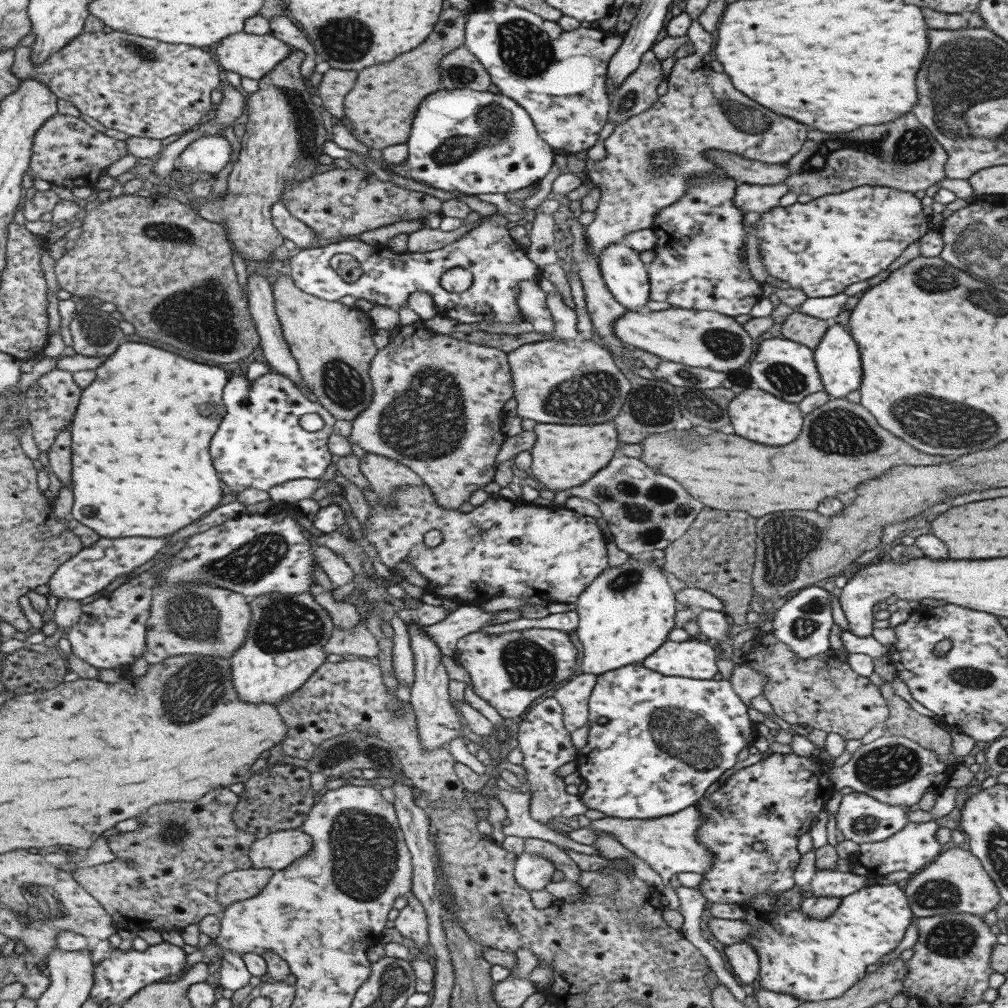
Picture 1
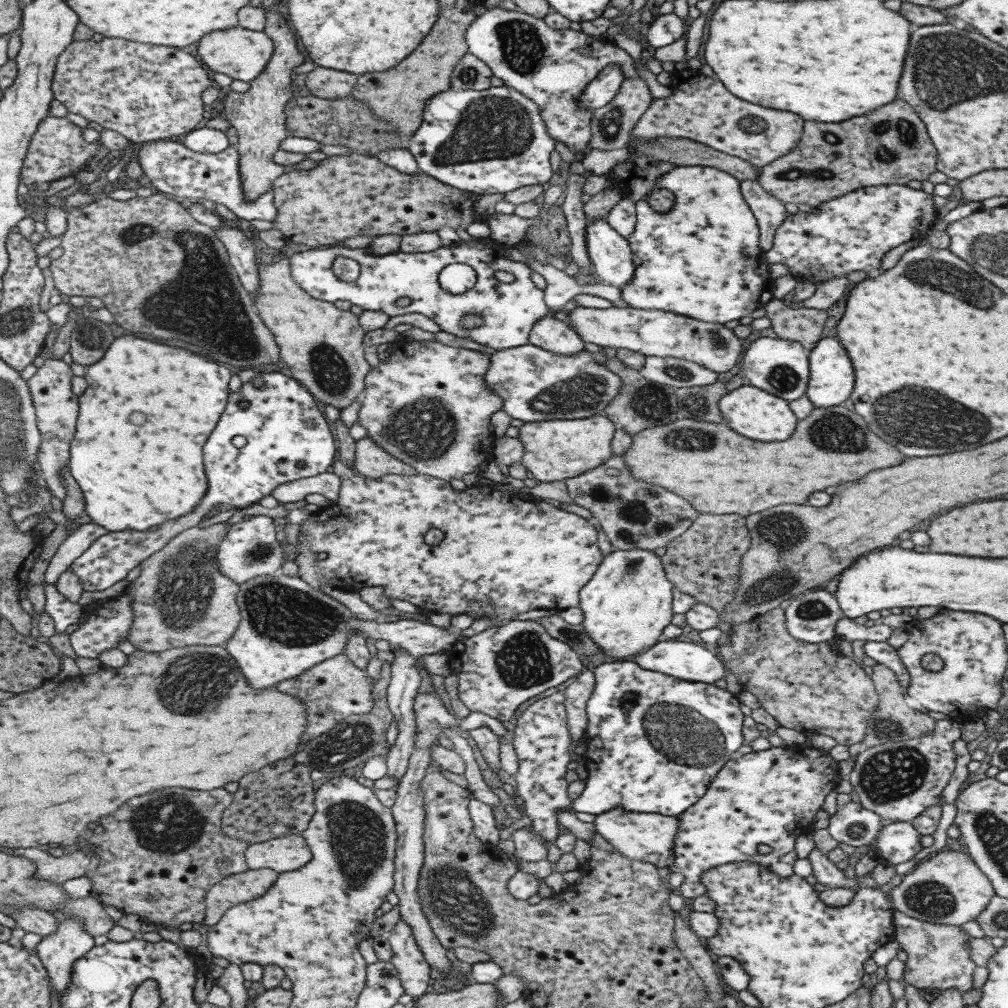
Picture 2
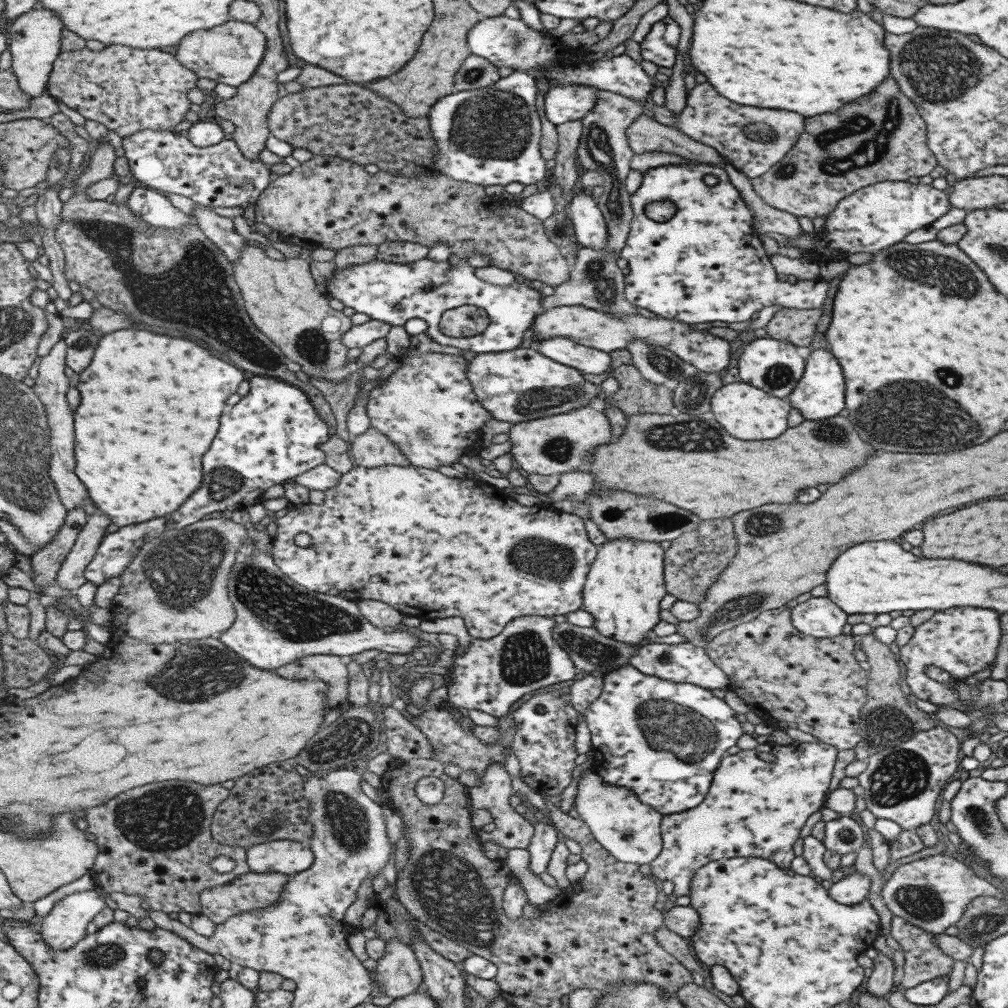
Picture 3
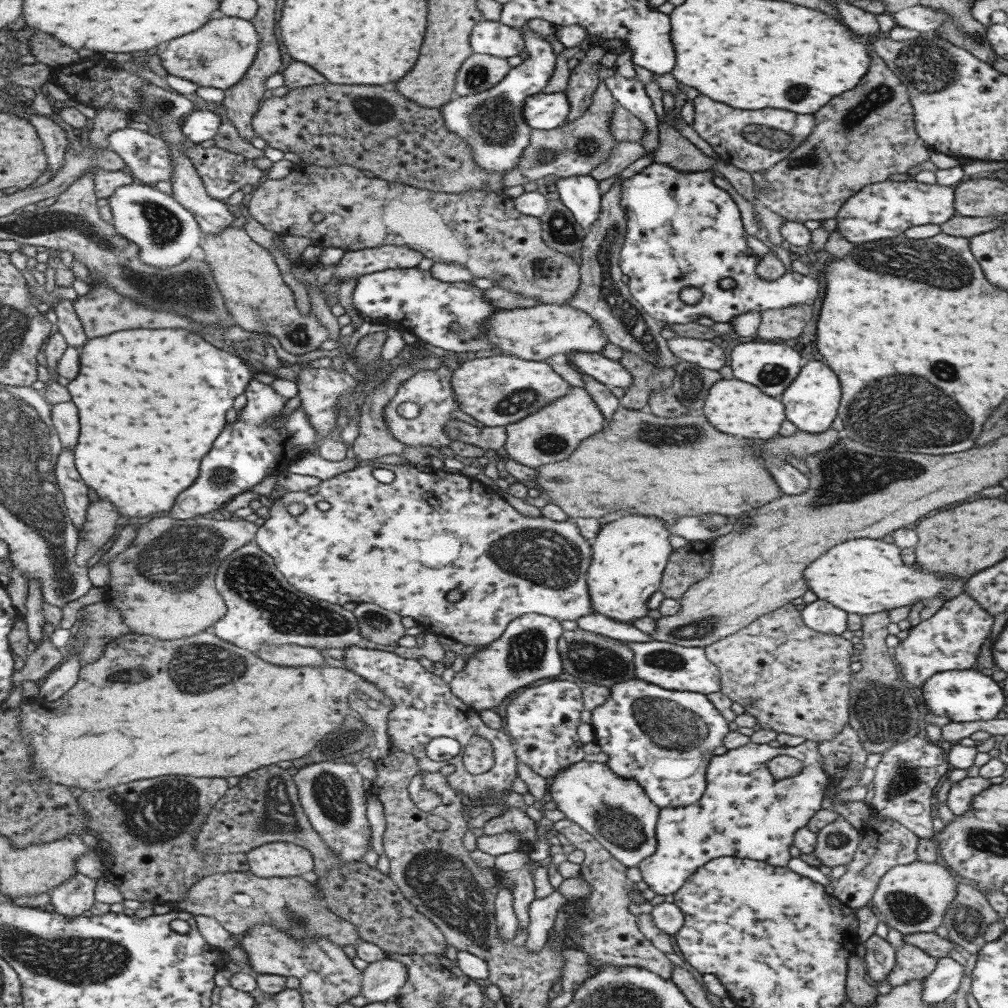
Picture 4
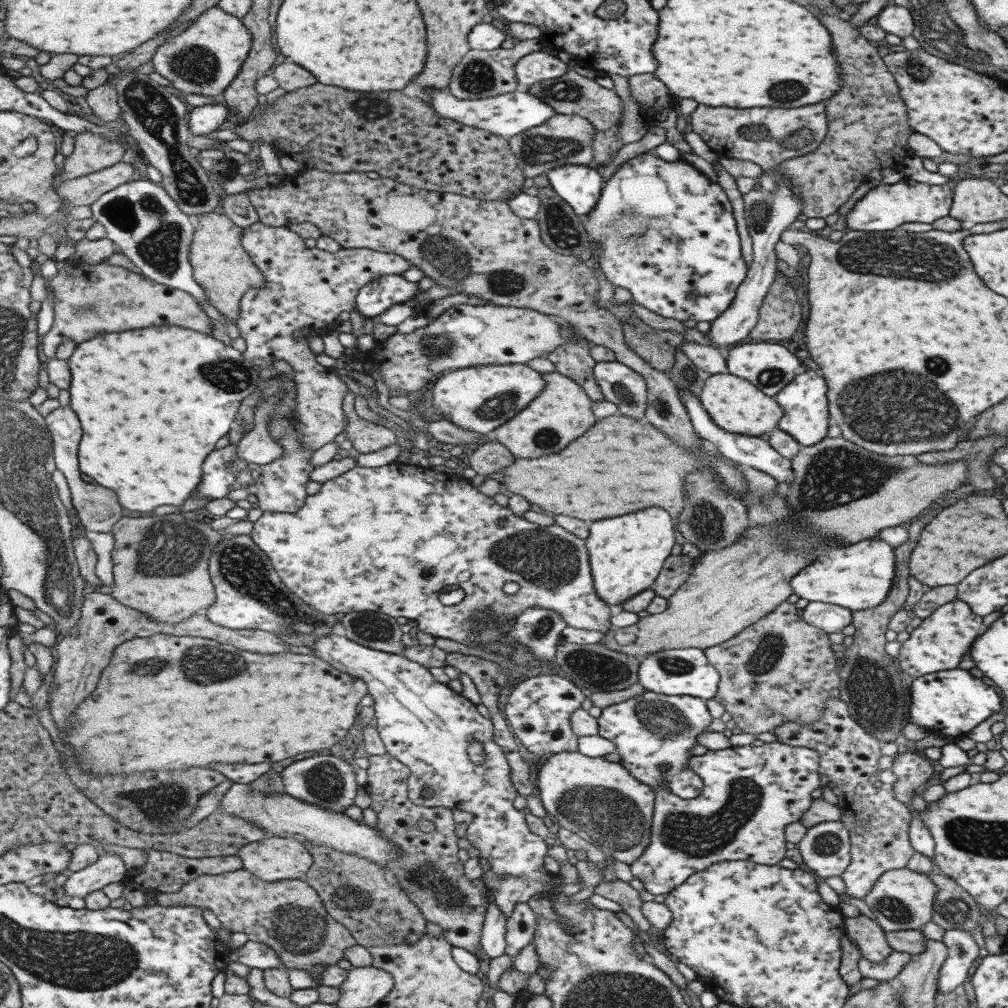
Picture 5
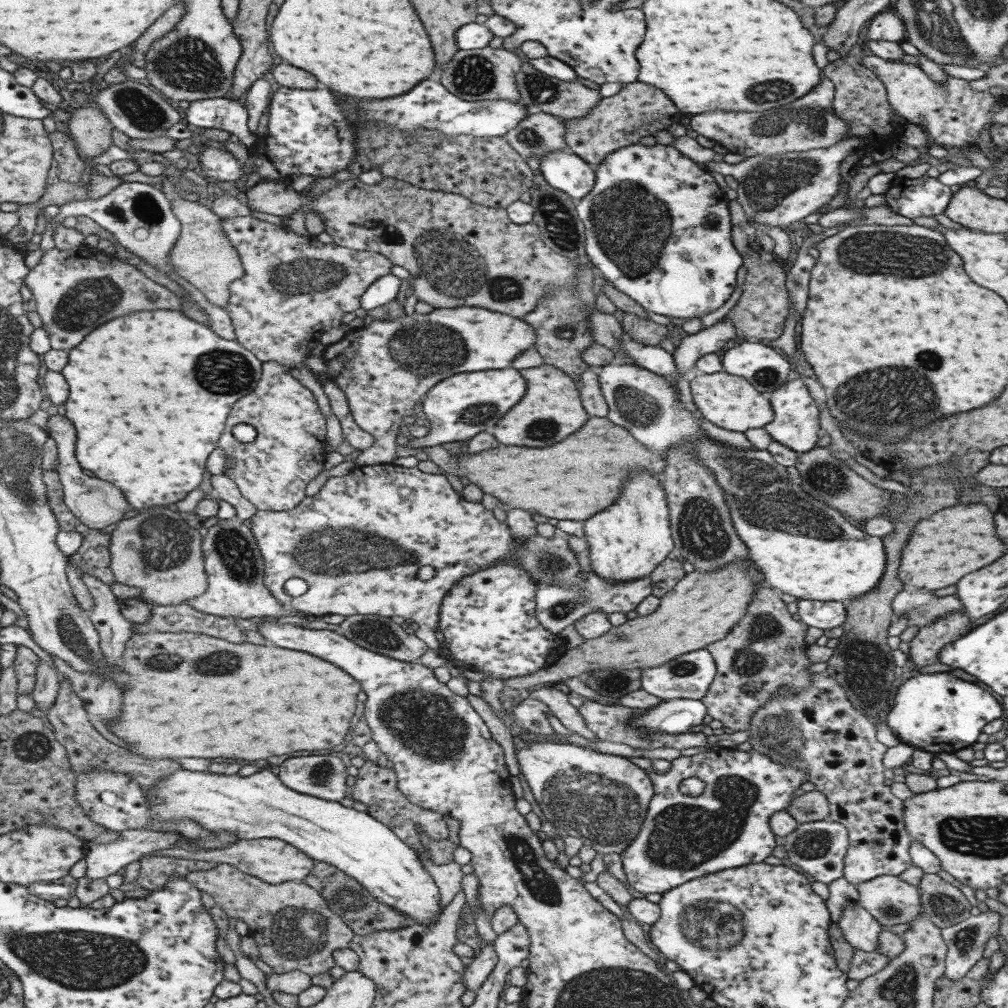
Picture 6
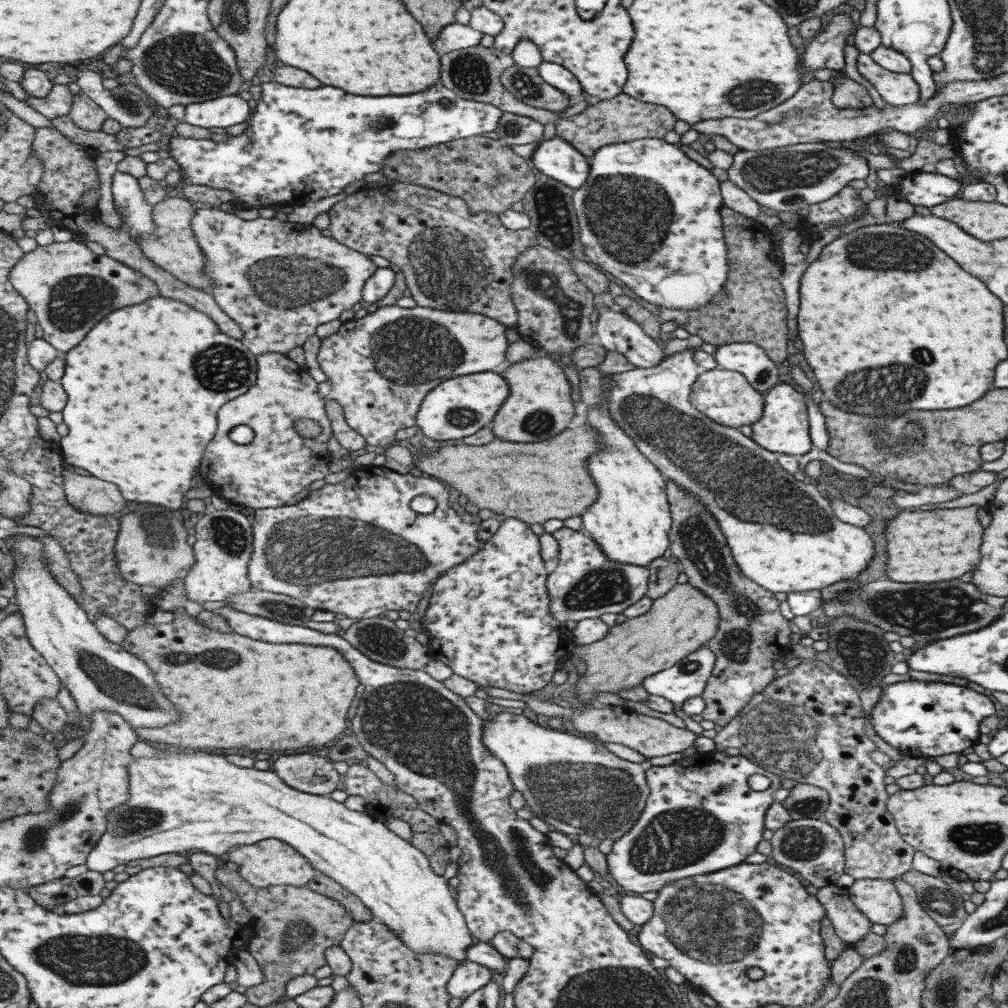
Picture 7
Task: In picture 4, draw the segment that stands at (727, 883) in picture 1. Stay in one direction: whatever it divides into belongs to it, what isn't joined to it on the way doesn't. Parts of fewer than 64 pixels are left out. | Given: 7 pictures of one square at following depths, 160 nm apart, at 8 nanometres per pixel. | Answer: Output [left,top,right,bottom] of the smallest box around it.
[636,741,830,894]

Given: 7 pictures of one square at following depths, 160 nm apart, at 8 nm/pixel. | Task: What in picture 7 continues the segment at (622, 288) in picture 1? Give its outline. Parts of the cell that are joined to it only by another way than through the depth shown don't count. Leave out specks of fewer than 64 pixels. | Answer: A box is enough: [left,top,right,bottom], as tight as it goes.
[529,135,589,190]

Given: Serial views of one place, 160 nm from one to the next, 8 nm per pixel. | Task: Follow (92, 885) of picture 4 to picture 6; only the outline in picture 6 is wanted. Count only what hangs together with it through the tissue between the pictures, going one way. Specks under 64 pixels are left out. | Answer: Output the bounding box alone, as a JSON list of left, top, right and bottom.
[85,830,180,879]

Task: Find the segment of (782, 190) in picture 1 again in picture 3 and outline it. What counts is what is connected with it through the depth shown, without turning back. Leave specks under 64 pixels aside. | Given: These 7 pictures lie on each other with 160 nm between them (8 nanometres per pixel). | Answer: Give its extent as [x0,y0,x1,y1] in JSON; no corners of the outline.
[722,163,802,239]

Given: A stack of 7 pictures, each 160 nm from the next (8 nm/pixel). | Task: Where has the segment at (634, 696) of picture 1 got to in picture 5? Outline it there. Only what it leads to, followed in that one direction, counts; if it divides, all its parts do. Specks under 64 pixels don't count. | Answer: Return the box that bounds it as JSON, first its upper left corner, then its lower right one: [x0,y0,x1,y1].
[595,690,711,799]

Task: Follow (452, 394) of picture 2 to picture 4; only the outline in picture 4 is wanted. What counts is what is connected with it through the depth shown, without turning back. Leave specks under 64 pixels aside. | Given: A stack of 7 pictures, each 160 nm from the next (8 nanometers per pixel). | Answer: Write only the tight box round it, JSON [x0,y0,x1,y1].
[383,364,458,450]

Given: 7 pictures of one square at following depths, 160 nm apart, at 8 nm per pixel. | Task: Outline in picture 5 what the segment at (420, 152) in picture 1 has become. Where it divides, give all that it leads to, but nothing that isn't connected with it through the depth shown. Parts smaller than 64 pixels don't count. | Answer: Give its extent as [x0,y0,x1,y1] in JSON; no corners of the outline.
[514,49,567,90]

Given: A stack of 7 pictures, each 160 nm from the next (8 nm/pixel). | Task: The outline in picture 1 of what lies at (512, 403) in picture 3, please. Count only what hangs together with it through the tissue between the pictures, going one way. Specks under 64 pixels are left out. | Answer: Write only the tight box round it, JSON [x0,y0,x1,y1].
[506,339,631,425]

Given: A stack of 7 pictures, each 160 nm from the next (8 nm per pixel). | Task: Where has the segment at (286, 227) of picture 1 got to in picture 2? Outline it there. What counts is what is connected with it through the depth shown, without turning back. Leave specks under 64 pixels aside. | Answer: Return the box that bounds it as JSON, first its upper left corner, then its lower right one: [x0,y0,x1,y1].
[134,139,275,221]

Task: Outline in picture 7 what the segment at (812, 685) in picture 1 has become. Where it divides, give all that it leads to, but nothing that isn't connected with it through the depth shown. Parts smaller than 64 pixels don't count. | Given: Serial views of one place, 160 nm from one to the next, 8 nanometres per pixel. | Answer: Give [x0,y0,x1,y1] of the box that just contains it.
[664,479,794,727]

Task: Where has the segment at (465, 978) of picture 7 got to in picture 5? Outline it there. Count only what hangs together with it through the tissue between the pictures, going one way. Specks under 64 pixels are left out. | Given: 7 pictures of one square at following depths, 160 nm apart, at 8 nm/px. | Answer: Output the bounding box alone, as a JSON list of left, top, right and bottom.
[479,902,506,959]

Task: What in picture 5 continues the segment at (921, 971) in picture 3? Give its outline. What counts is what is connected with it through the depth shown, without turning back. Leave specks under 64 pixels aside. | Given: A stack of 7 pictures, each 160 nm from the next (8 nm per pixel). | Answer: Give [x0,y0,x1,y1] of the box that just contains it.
[857,951,911,989]

